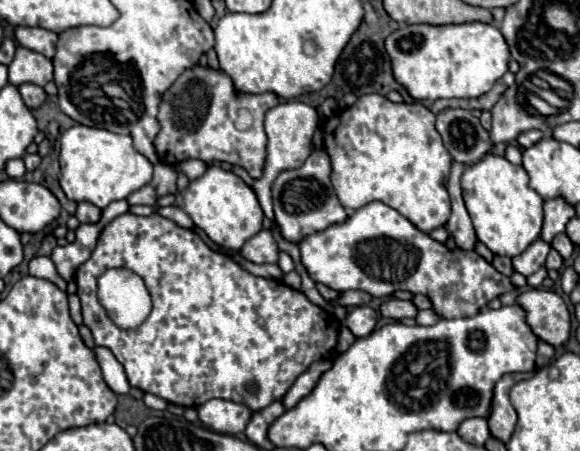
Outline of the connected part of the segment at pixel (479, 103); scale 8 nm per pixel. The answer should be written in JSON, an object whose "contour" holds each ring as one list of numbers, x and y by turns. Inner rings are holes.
{"contour":[[497,80,497,84,491,88,491,92,479,96,479,98,471,98,471,100,439,100,431,106,433,112,439,112,443,108,465,108,465,110,491,110,493,104,501,98,501,94,507,90,507,86,503,84,503,80]]}

